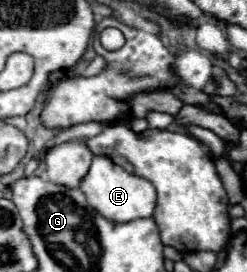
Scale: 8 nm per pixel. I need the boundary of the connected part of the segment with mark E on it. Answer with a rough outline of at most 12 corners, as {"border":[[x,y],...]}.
{"border":[[106,156],[80,180],[88,204],[112,222],[148,218],[154,186]]}

